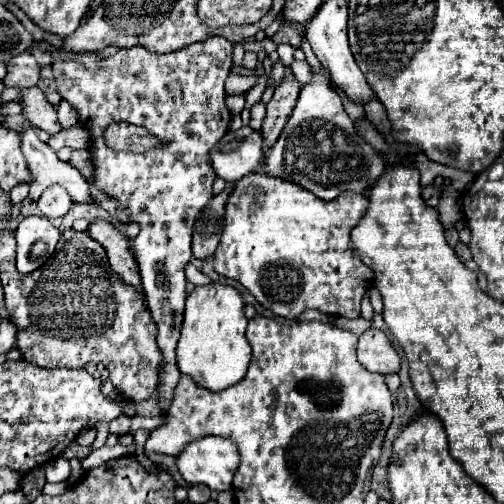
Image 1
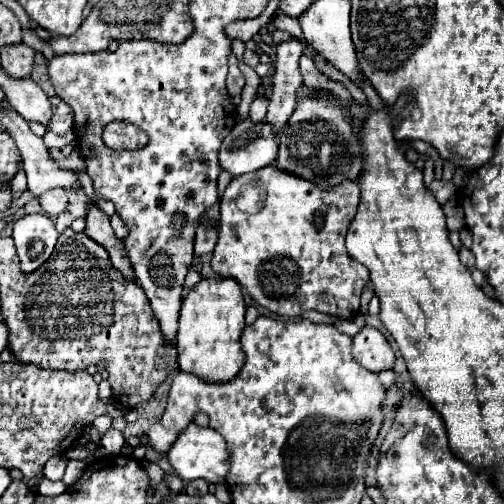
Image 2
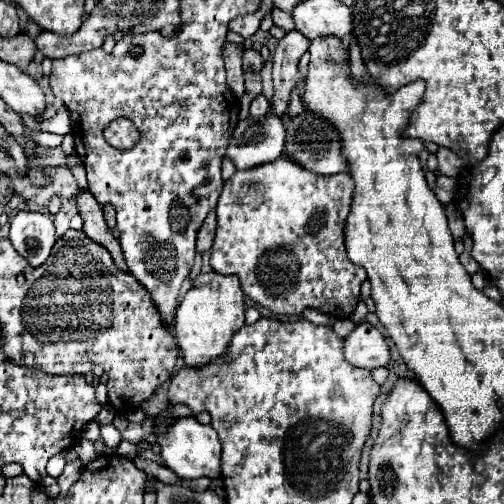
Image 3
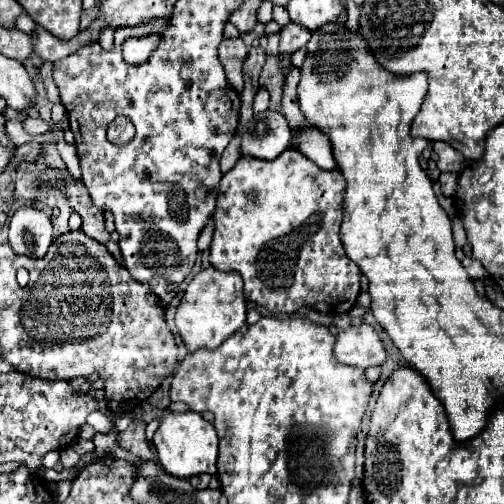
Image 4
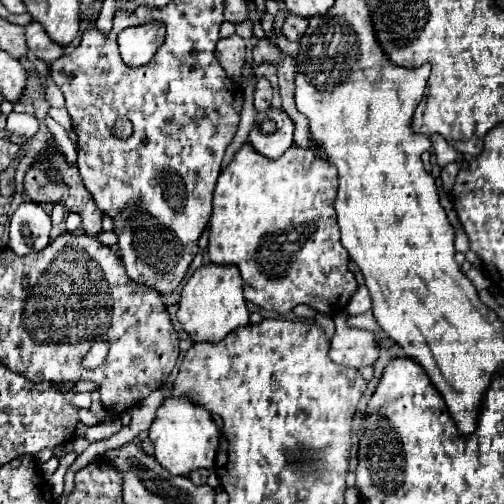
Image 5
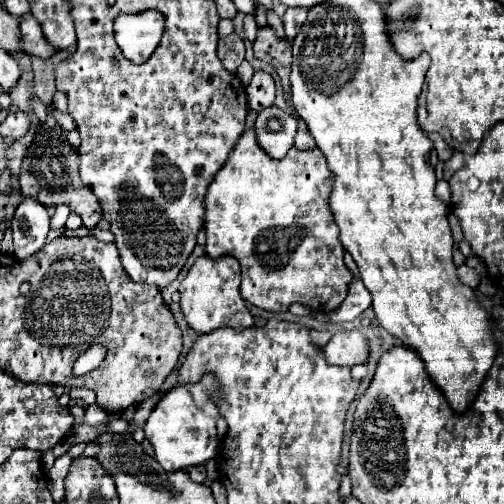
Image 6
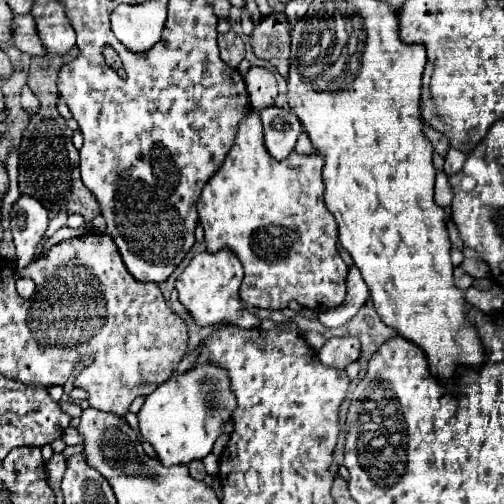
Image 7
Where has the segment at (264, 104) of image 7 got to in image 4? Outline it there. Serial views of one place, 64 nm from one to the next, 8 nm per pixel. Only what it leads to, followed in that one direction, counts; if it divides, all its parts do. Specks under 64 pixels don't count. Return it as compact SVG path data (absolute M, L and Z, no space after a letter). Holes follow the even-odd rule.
M260 88L256 98L254 98L254 112L266 112L268 110L268 102L270 102L270 94L266 88Z

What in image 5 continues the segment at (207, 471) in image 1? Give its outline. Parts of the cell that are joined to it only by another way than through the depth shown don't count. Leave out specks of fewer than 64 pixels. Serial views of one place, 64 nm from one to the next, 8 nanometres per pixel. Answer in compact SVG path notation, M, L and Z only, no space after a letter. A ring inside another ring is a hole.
M188 394L178 398L170 396L162 402L162 406L156 410L154 422L148 428L148 436L154 442L156 460L170 474L186 476L196 468L214 468L220 432L212 420L210 410L200 408L200 404L192 402Z

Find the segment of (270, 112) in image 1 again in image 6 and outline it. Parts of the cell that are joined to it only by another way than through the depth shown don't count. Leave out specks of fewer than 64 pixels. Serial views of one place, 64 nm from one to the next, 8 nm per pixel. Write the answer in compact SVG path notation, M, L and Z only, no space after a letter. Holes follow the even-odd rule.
M288 8L284 14L284 32L288 38L294 38L298 28L306 22L308 16L308 8Z

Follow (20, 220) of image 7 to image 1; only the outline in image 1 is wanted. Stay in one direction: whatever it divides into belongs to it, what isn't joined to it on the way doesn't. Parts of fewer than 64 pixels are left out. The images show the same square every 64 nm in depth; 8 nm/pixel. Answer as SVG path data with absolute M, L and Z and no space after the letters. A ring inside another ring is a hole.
M28 216L16 228L16 268L22 275L40 268L54 252L58 228L44 216Z

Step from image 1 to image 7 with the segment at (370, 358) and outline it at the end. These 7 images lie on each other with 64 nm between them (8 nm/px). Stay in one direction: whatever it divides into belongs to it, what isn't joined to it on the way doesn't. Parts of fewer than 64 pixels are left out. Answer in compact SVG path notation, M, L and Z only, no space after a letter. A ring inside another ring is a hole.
M330 338L320 350L318 360L328 368L346 368L350 362L358 360L360 342L356 338Z

